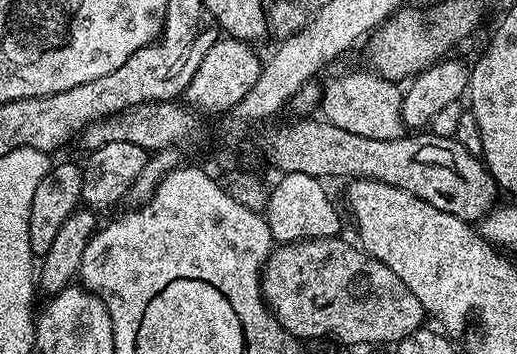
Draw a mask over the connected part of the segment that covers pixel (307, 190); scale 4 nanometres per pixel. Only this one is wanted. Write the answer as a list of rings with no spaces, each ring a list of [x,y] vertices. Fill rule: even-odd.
[[[285,173],[275,187],[269,188],[264,214],[275,244],[298,243],[302,239],[333,239],[339,234],[342,219],[326,196],[323,180],[308,173]]]

